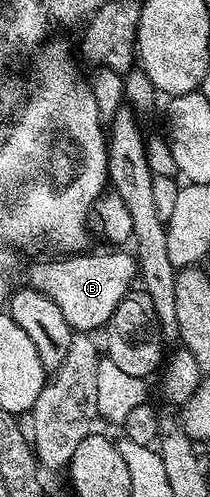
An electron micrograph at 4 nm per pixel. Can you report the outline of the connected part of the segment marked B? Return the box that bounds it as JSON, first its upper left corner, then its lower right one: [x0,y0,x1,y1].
[27,250,138,334]

